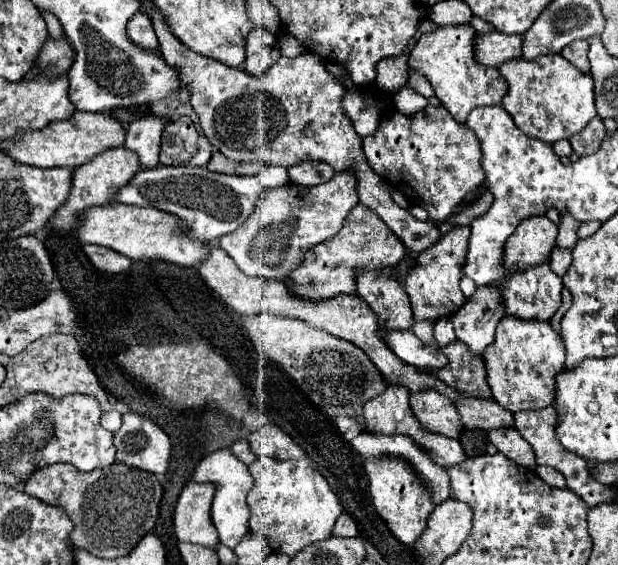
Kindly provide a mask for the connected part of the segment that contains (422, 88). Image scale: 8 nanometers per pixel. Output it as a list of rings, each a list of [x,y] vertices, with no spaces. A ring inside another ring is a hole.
[[[408,68],[408,86],[410,86],[412,90],[416,90],[418,94],[422,94],[424,98],[430,98],[430,96],[432,96],[432,86],[430,86],[430,82],[424,78],[424,74],[420,74],[420,72],[412,70],[412,68]]]

